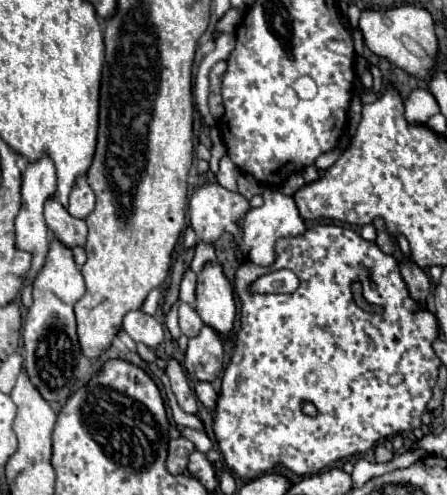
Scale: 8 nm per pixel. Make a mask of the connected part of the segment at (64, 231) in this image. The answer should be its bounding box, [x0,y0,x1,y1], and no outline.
[45,197,87,249]

